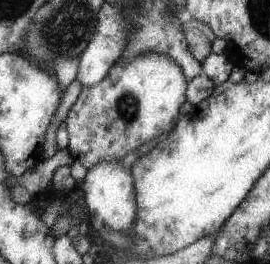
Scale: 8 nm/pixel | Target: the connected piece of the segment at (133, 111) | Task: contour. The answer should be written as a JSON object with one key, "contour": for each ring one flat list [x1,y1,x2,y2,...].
{"contour":[[150,52,150,54,130,58,130,60,119,60,103,82,90,88,83,88,78,100,70,108,64,123,69,135,67,150,86,169,93,168,100,162,122,161,126,155,138,150,145,143,172,132,178,120,178,108,187,101,186,93,184,71,166,54]]}

